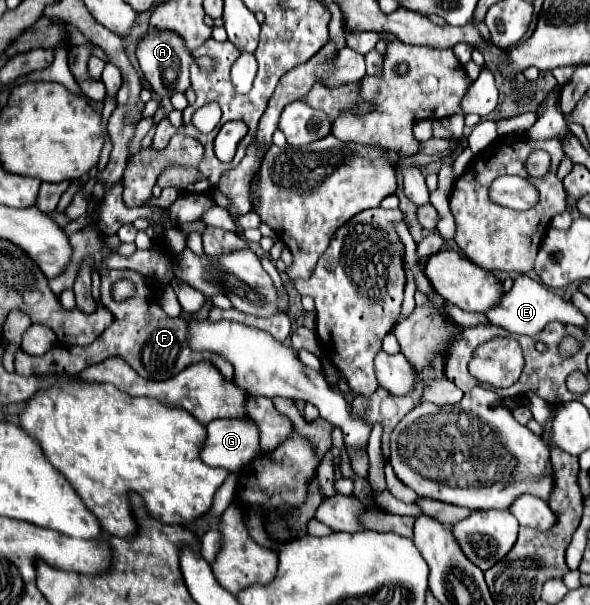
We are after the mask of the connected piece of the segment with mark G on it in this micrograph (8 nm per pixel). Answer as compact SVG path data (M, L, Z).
M215 420L205 426L207 440L199 452L199 458L207 466L225 468L229 472L239 472L259 448L259 430L257 424L247 420Z

